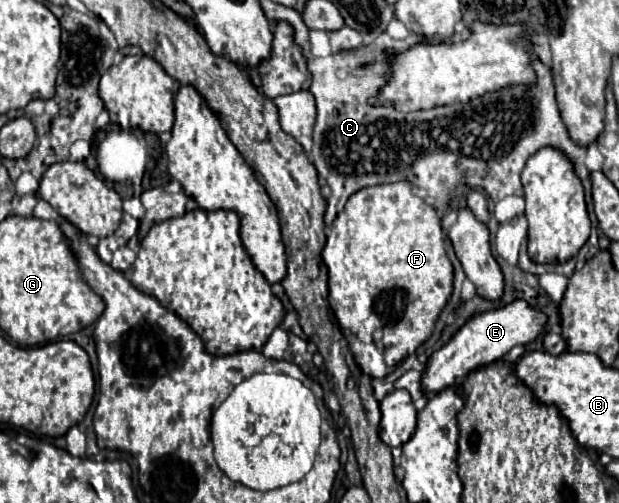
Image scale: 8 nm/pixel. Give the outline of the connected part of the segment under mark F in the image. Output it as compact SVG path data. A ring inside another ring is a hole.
M407 182L369 186L355 192L343 212L339 212L335 222L327 228L323 262L329 270L329 304L355 362L371 378L391 374L411 350L417 350L417 346L431 336L435 320L453 290L453 266L445 254L441 218L423 198L413 194ZM377 328L383 330L379 342L373 340Z

